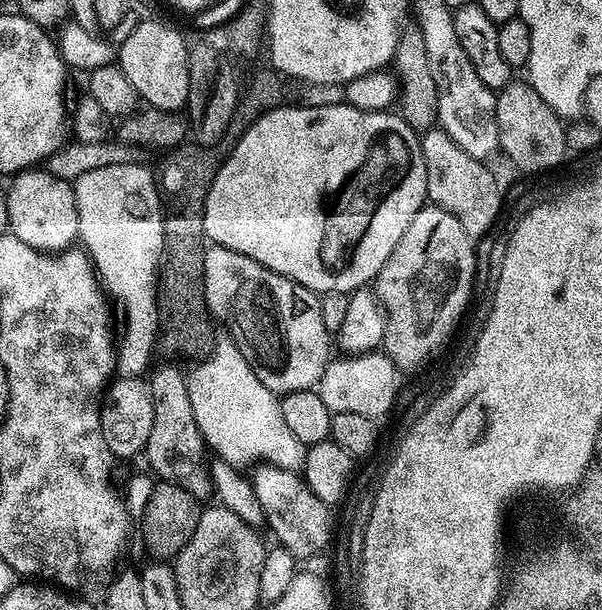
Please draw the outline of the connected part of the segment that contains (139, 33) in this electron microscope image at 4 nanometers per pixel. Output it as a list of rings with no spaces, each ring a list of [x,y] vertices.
[[[138,19],[138,24],[126,34],[121,48],[119,44],[119,66],[148,107],[157,109],[158,113],[180,112],[188,102],[190,45],[171,25],[161,20],[143,19]]]

